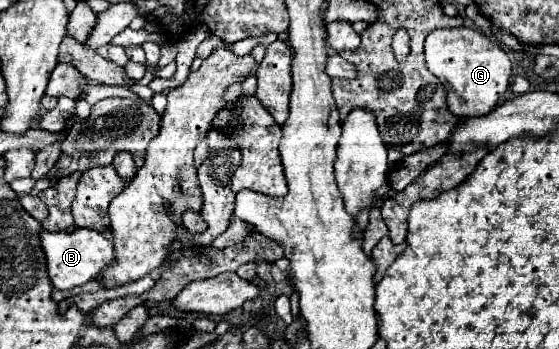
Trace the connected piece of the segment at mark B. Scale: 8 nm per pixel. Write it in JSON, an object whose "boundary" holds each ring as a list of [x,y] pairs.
{"boundary":[[[74,229],[72,233],[42,231],[40,245],[46,255],[48,279],[54,289],[72,289],[76,285],[84,285],[86,281],[94,279],[102,269],[106,269],[110,261],[114,261],[112,241],[108,241],[100,231],[92,231],[92,229]]]}

